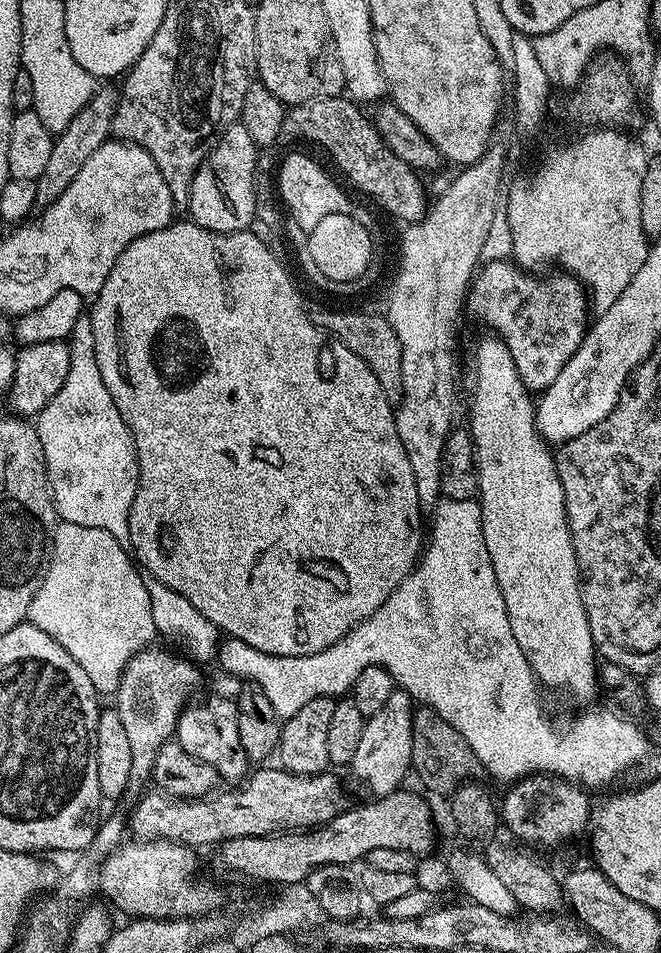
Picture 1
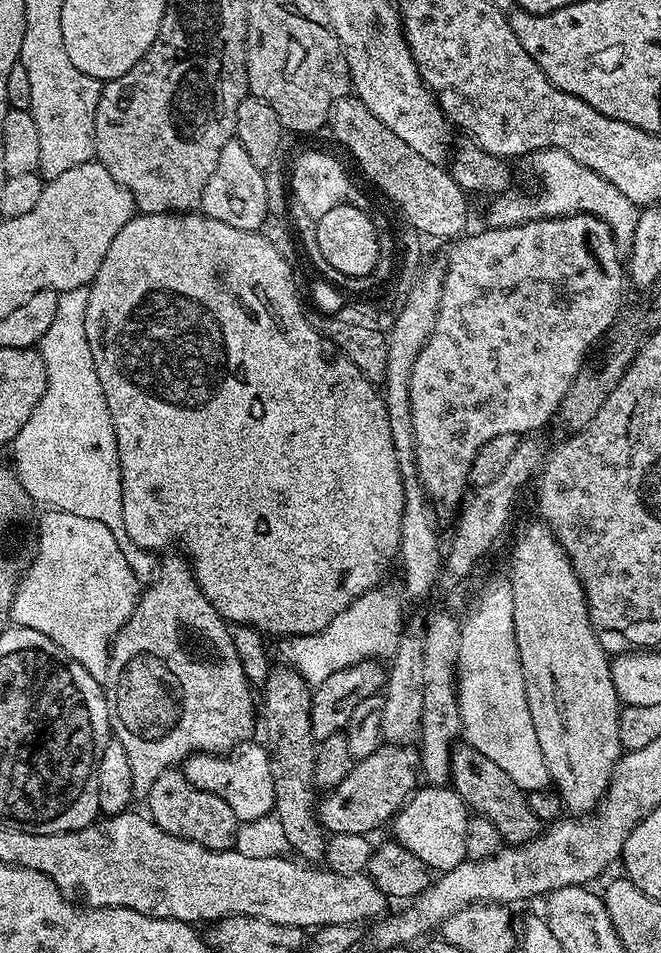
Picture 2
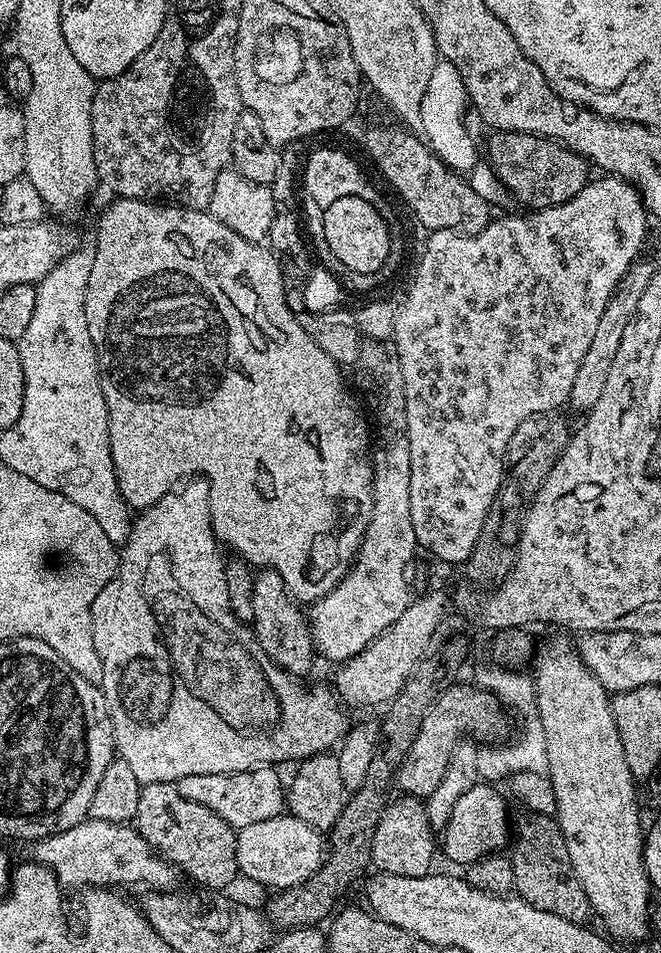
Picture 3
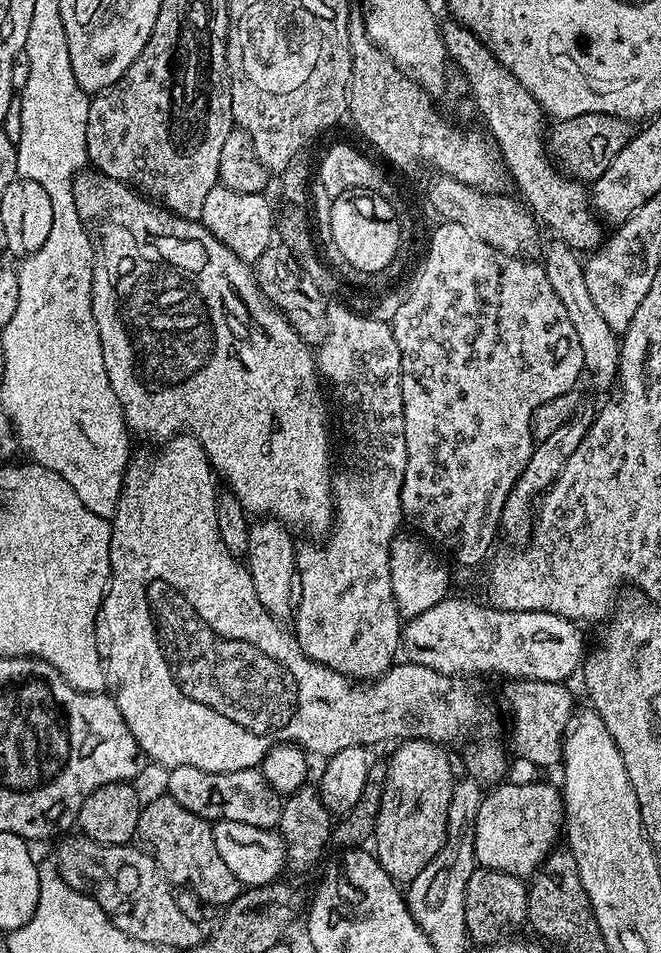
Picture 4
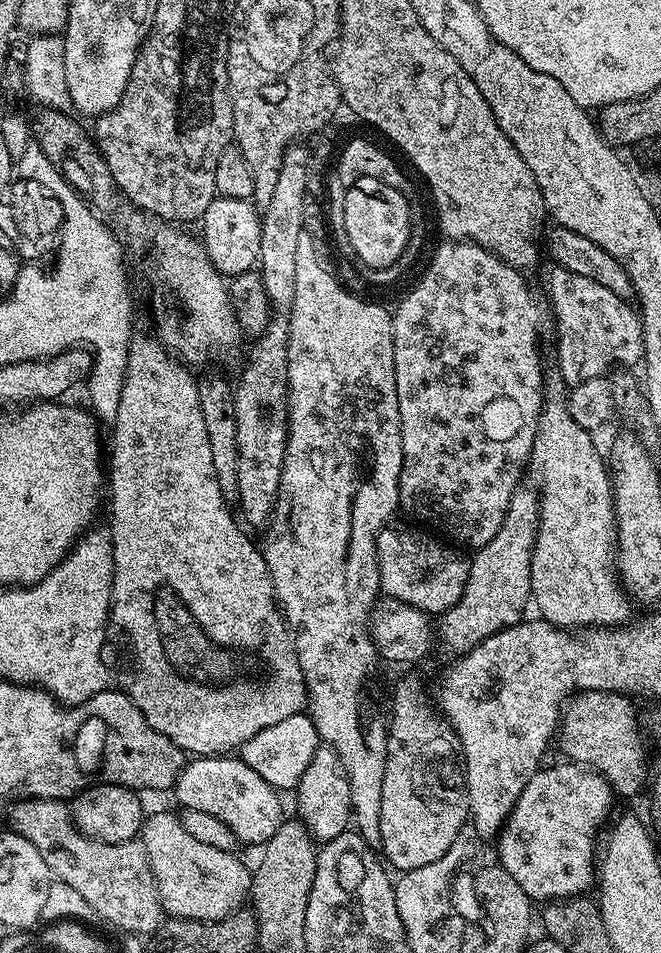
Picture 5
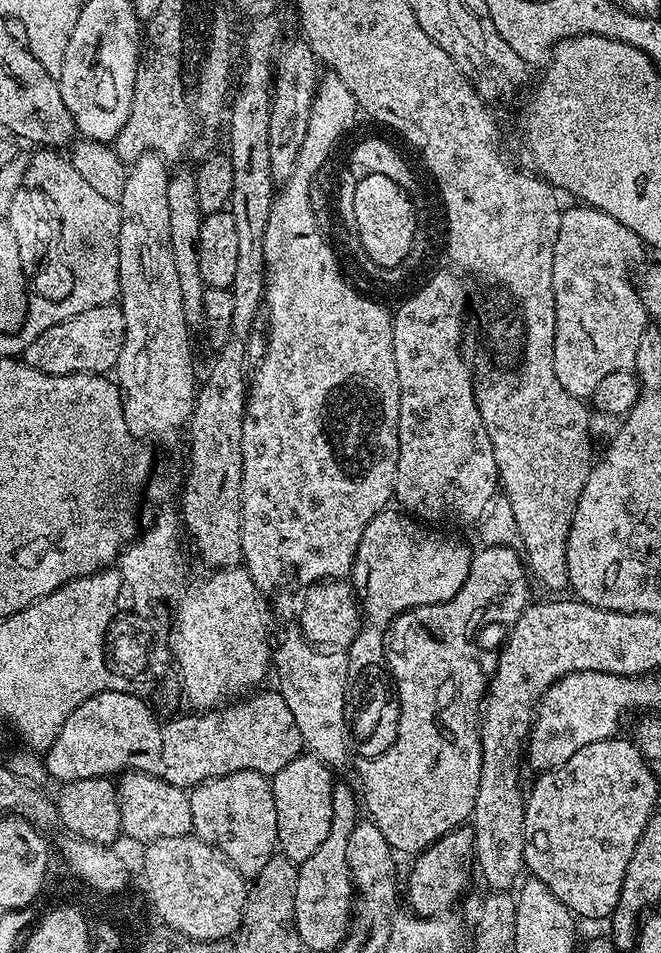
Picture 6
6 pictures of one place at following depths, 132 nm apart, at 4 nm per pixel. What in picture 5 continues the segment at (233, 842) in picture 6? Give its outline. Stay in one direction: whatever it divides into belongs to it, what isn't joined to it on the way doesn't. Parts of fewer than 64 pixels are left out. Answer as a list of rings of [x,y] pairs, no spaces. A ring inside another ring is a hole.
[[[232,754],[189,759],[180,769],[174,795],[180,806],[214,814],[214,818],[226,822],[241,845],[262,846],[286,818],[280,805],[281,793],[272,788],[258,770],[246,766],[244,760]]]

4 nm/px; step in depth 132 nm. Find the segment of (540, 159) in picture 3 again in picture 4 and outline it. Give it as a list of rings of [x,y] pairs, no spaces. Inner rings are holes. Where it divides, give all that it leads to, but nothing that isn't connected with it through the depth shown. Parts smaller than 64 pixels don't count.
[[[601,112],[578,114],[578,118],[553,123],[546,136],[546,144],[551,155],[559,161],[567,175],[581,182],[594,182],[606,172],[607,167],[614,162],[614,158],[621,152],[622,147],[628,144],[632,132],[630,128],[632,126],[629,121],[624,121],[614,115]]]

